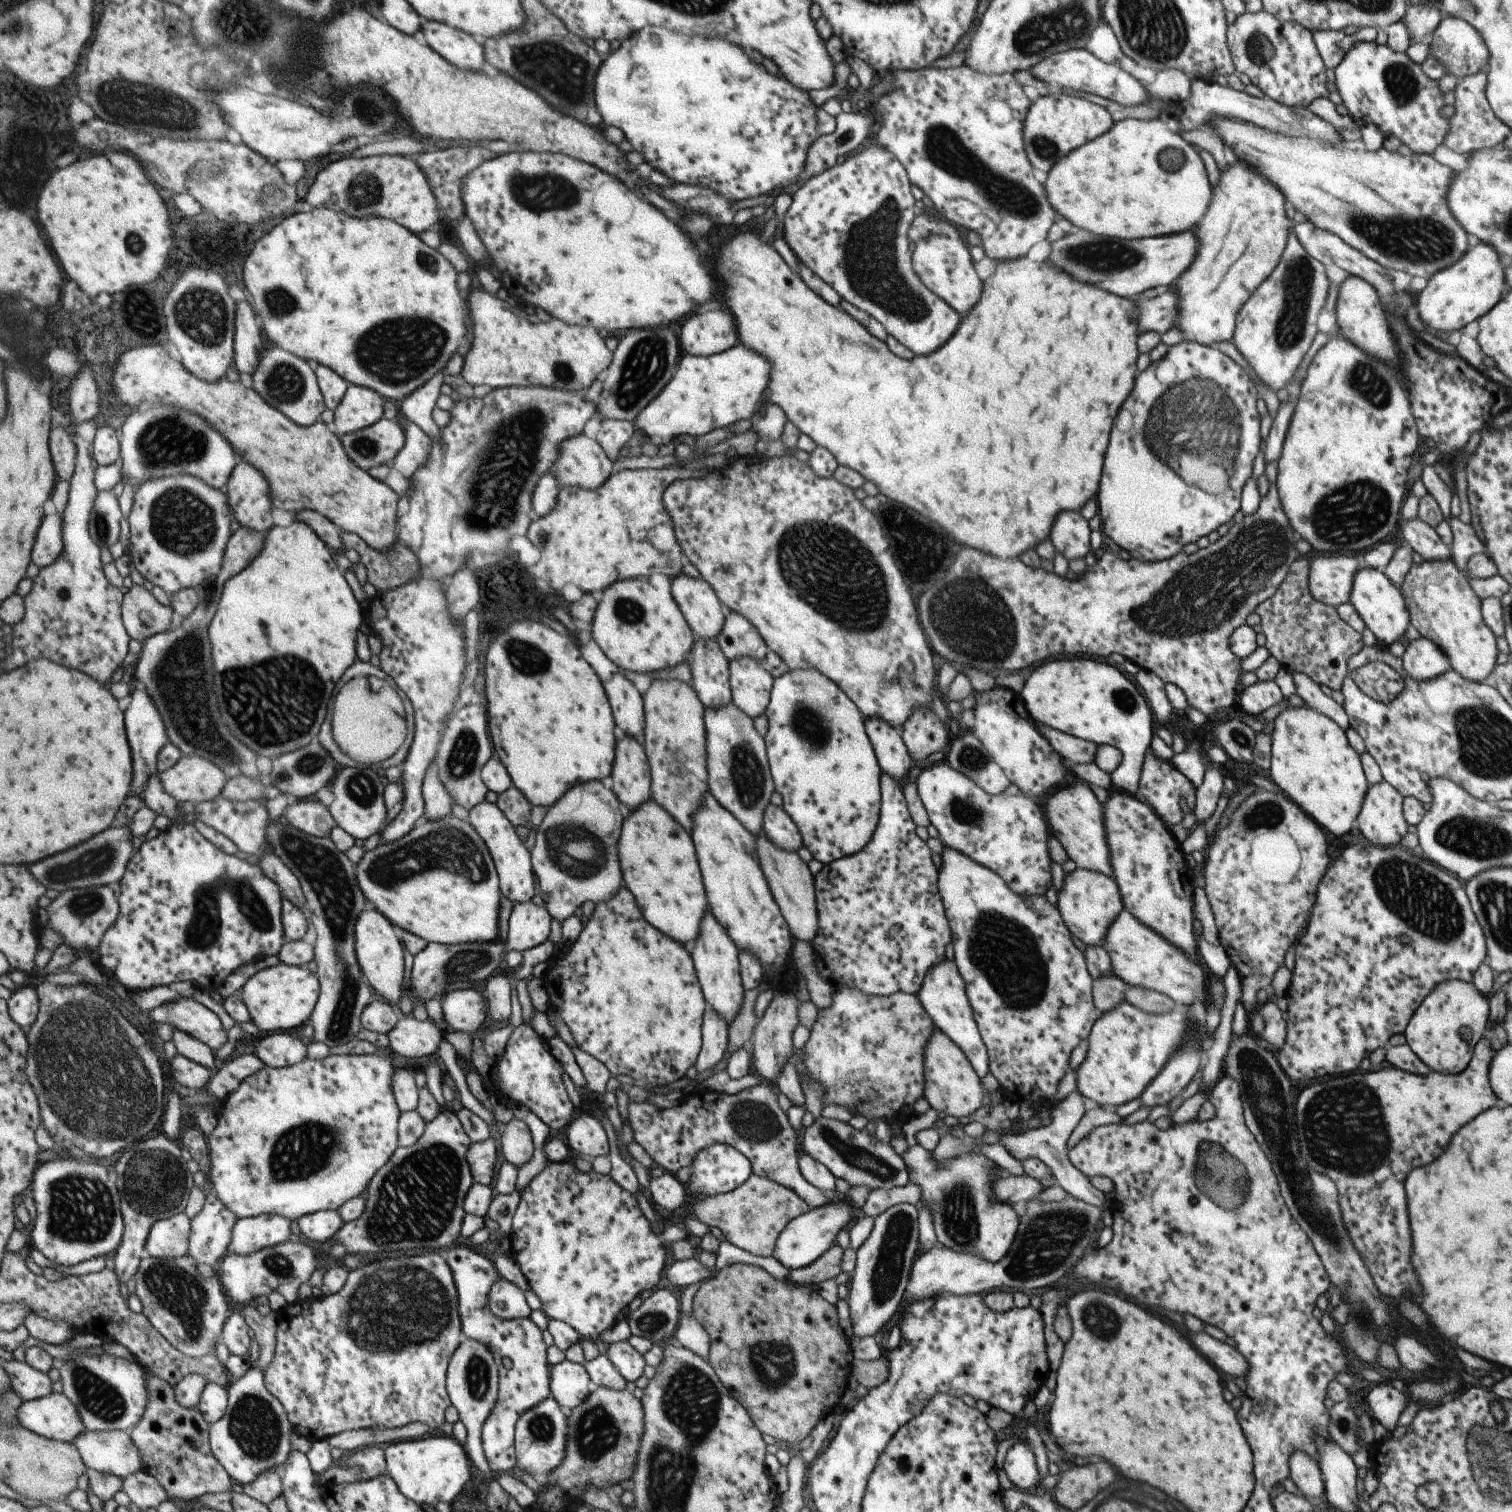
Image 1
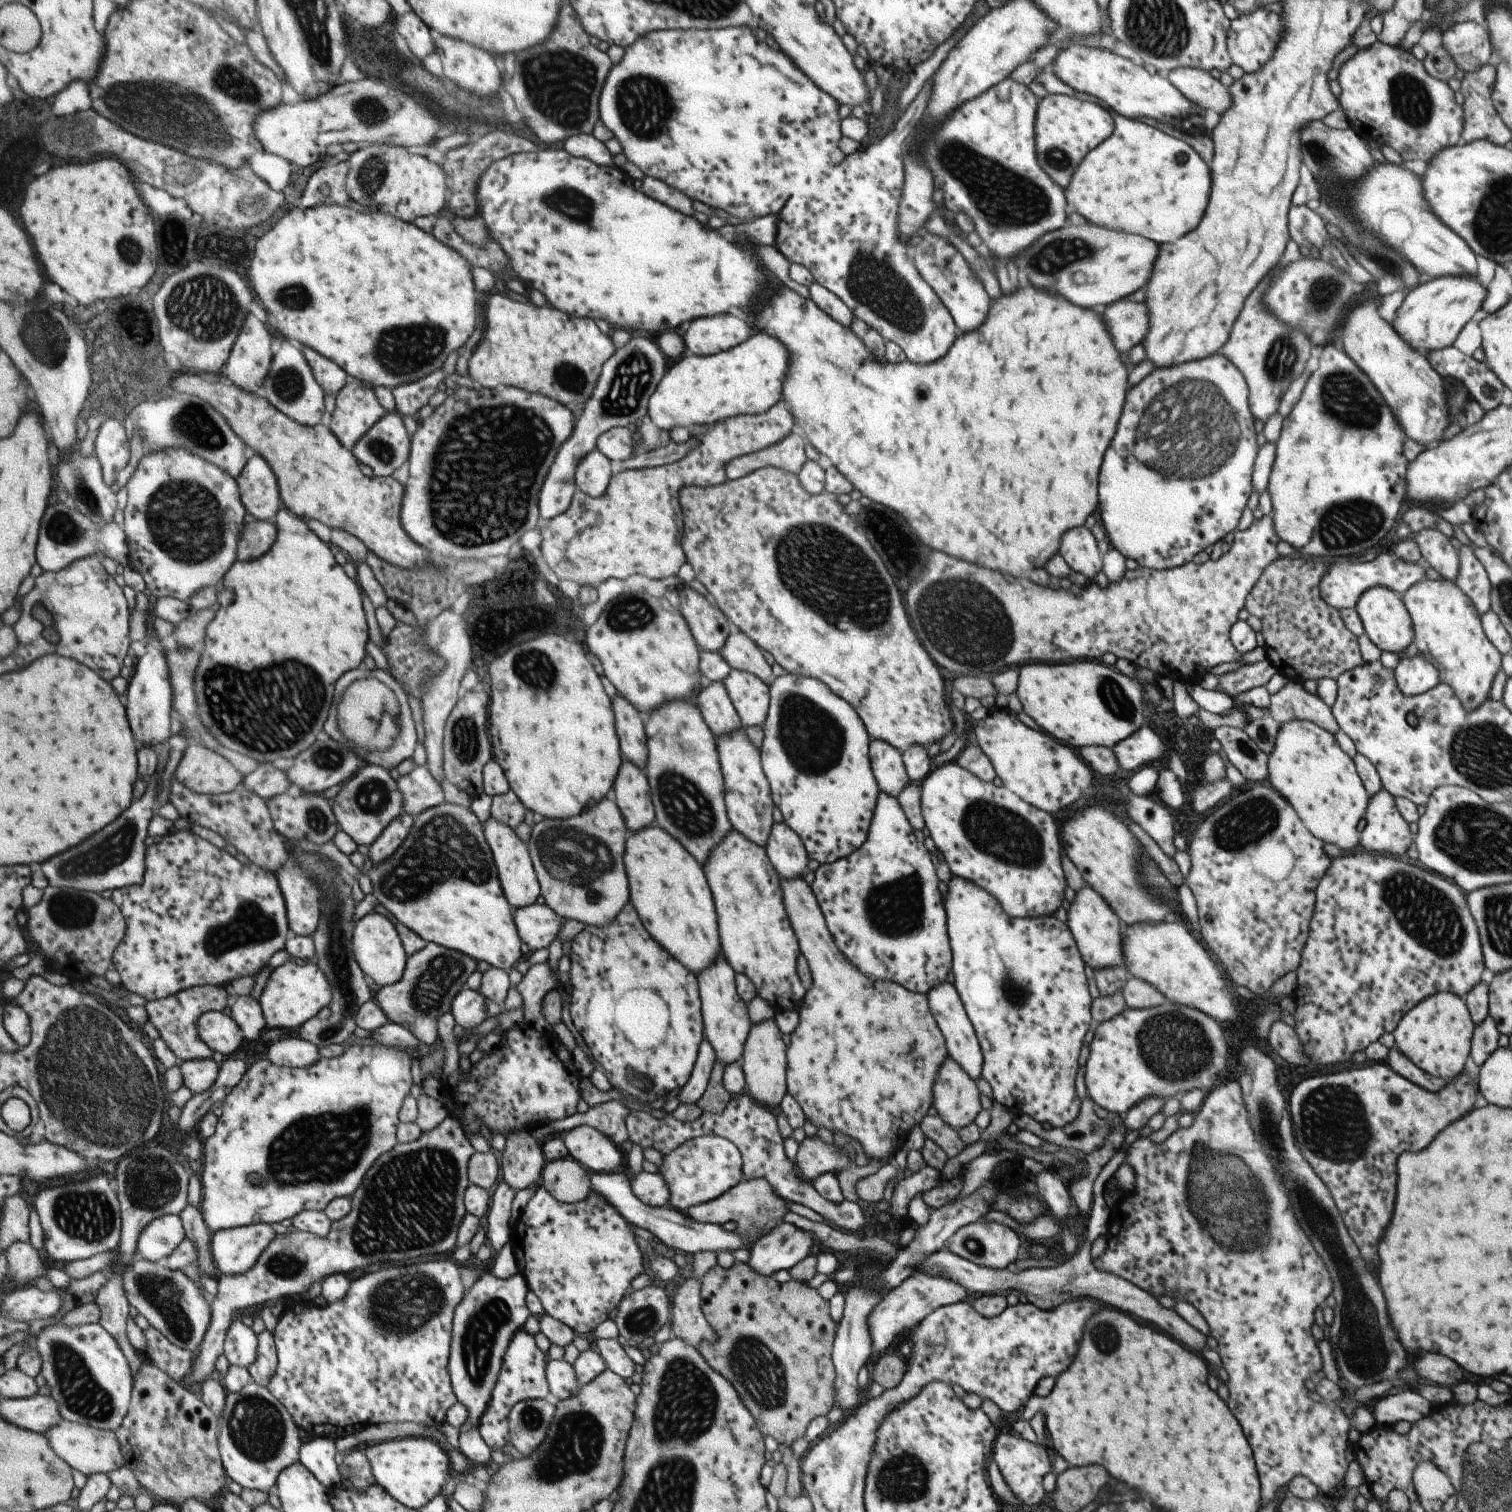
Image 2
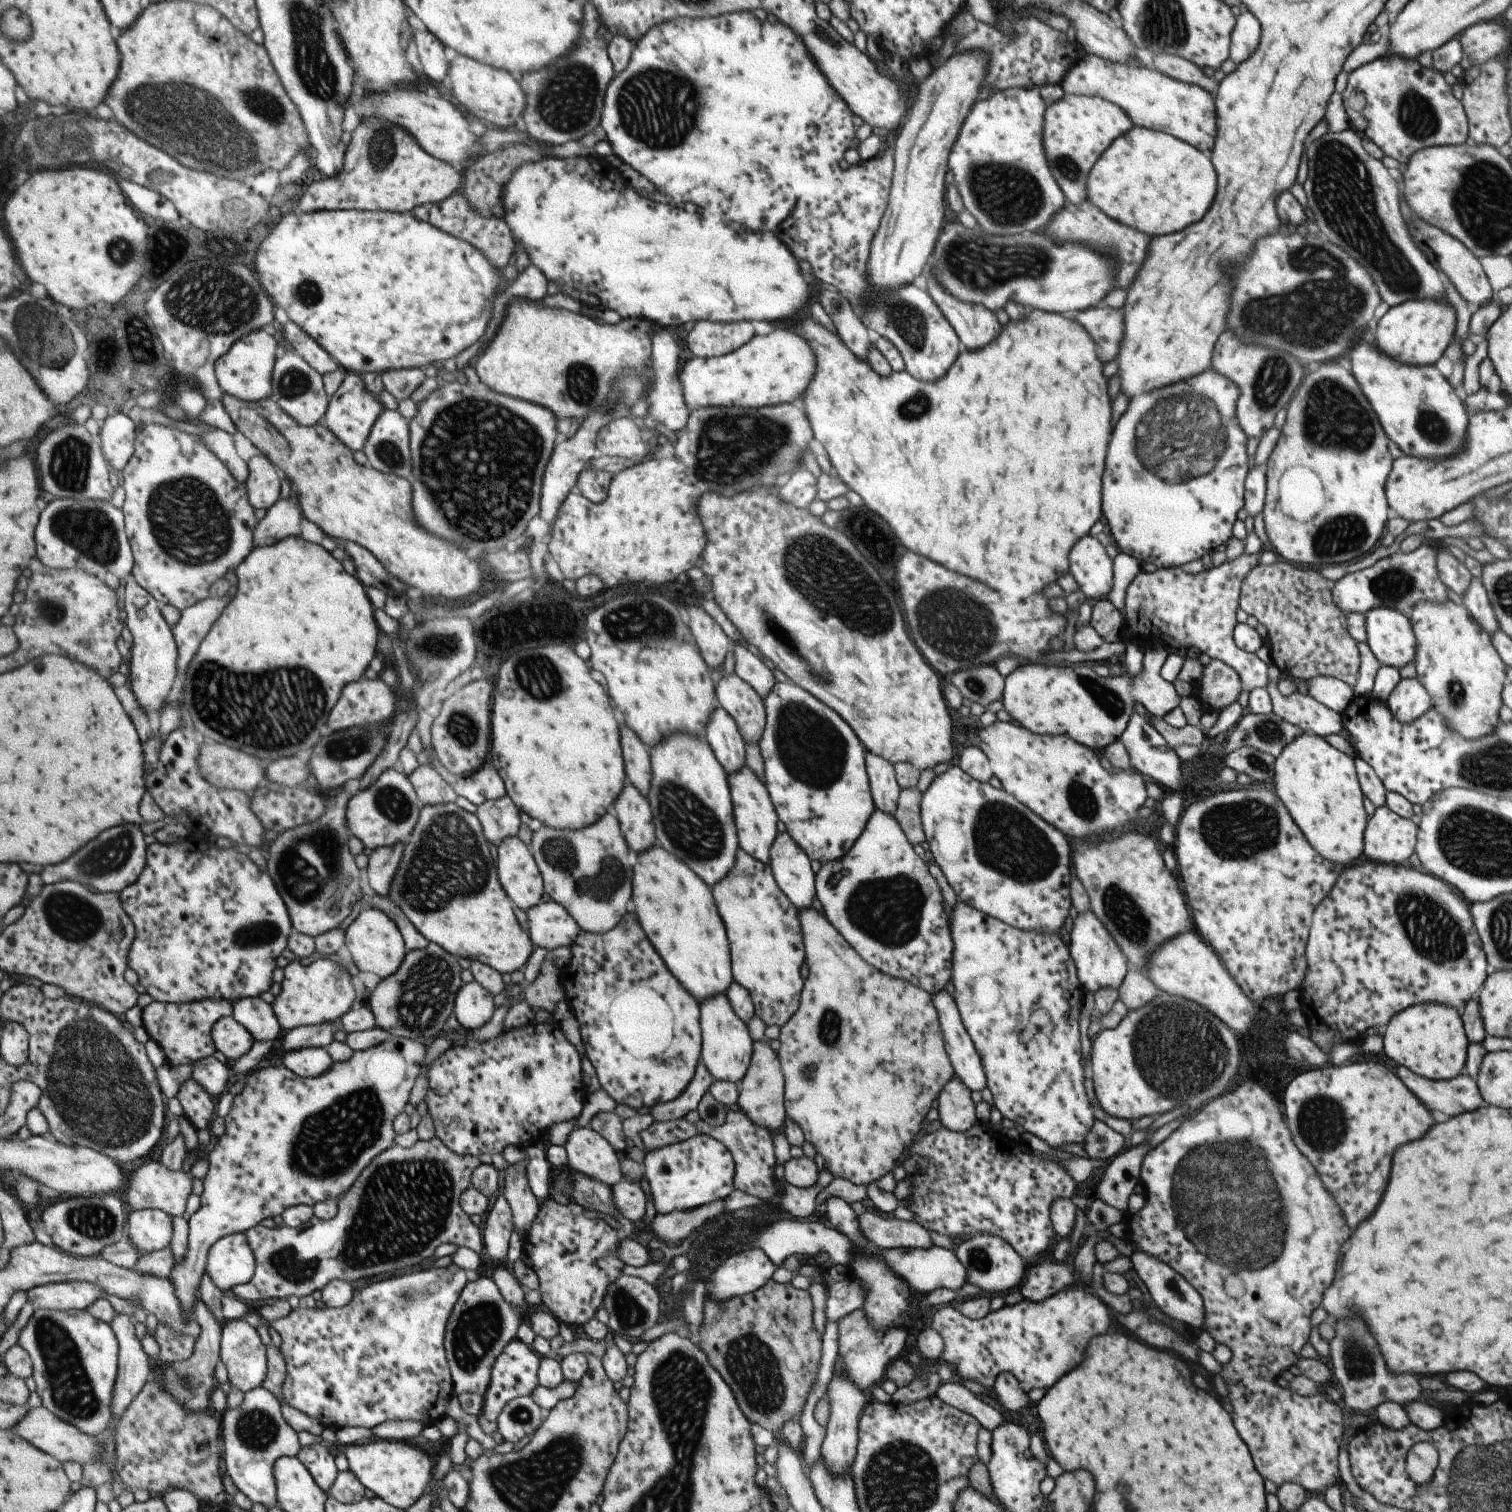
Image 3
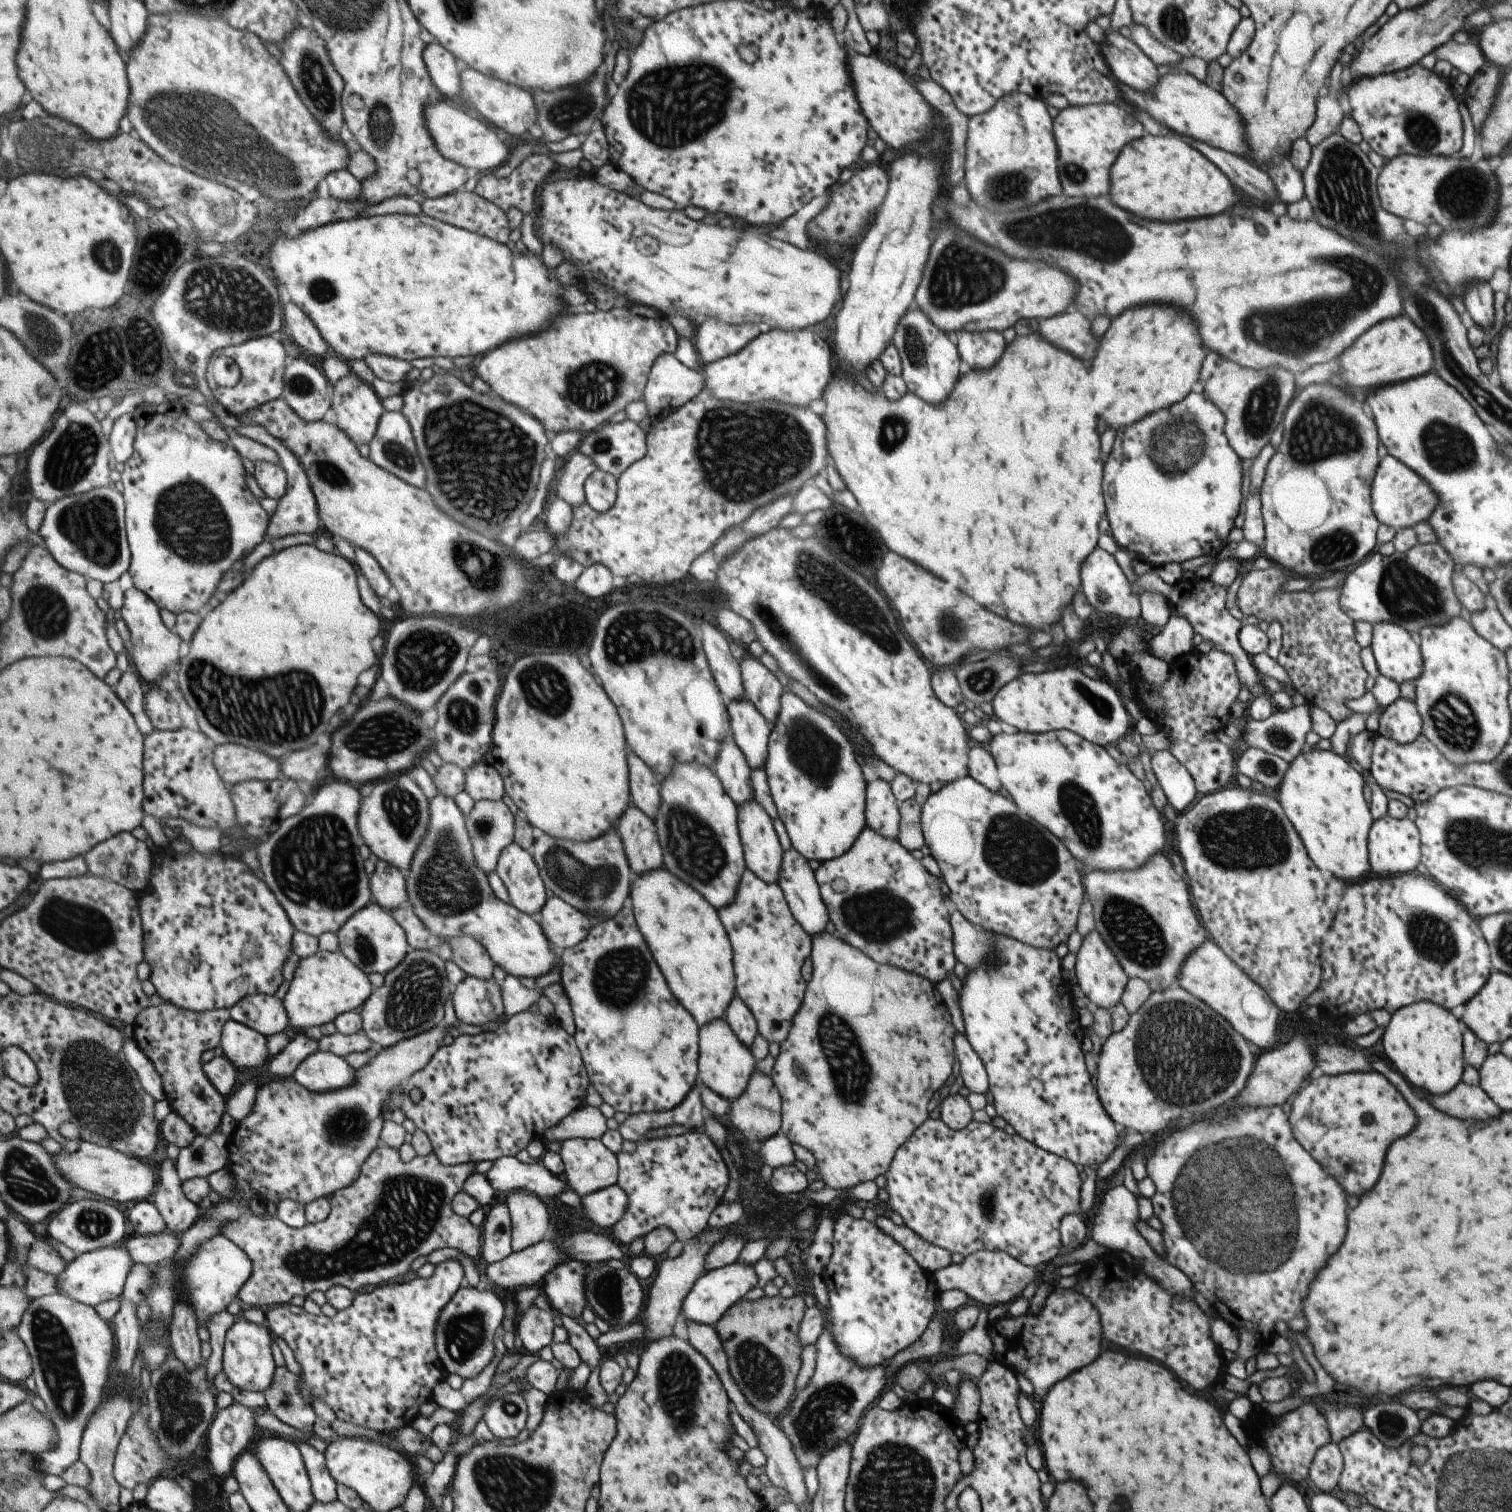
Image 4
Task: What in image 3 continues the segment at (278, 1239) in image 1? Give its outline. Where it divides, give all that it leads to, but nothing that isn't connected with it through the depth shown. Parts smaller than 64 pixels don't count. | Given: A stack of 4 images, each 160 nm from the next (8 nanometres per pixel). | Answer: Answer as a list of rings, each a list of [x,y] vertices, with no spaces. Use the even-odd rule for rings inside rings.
[[[237,1233],[220,1238],[210,1248],[206,1272],[225,1294],[230,1294],[237,1285],[253,1280],[256,1265],[247,1233]]]

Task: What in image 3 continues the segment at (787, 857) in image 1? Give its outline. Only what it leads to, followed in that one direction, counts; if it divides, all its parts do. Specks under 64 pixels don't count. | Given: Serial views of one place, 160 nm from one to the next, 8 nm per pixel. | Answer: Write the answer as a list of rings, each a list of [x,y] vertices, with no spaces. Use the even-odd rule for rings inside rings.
[[[807,907],[798,910],[798,921],[800,924],[800,931],[802,932],[802,943],[804,946],[804,962],[808,966],[808,976],[802,984],[802,989],[800,992],[800,999],[798,1002],[797,1010],[791,1015],[791,1018],[780,1026],[780,1033],[778,1040],[780,1042],[779,1049],[776,1051],[778,1054],[778,1059],[780,1062],[780,1071],[782,1072],[784,1078],[784,1112],[789,1121],[795,1121],[796,1125],[800,1126],[802,1130],[804,1140],[810,1142],[816,1153],[821,1154],[824,1158],[824,1165],[834,1174],[834,1177],[841,1177],[845,1180],[849,1180],[856,1185],[867,1186],[873,1180],[880,1179],[886,1172],[892,1171],[897,1165],[900,1157],[905,1153],[906,1148],[912,1143],[912,1141],[921,1133],[921,1122],[926,1118],[928,1110],[931,1109],[931,1102],[936,1099],[938,1092],[942,1089],[942,1086],[950,1080],[953,1074],[953,1069],[949,1059],[947,1058],[947,1053],[944,1049],[944,1042],[942,1039],[941,1027],[939,1022],[937,1022],[938,1014],[936,1013],[935,1007],[932,1005],[930,994],[927,994],[924,990],[919,987],[913,986],[910,982],[904,981],[903,979],[896,979],[890,977],[889,975],[879,972],[875,967],[867,964],[856,952],[843,940],[843,937],[829,924],[829,921],[819,912],[815,911],[813,907]]]

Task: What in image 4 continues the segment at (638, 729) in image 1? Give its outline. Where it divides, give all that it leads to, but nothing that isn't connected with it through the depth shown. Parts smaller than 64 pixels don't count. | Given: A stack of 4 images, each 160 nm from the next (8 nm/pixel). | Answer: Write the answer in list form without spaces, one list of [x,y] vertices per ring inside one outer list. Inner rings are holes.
[[[635,752],[628,756],[630,766],[630,791],[633,804],[643,809],[650,819],[657,816],[661,804],[659,780],[653,776],[651,768]]]

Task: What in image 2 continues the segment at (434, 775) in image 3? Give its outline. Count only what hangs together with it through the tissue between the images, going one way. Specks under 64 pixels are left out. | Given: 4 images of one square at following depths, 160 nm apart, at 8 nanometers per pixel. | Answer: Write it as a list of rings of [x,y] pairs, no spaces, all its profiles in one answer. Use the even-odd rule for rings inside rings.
[[[427,764],[416,766],[411,774],[402,776],[398,780],[398,787],[405,796],[405,812],[415,818],[445,800],[445,792]]]

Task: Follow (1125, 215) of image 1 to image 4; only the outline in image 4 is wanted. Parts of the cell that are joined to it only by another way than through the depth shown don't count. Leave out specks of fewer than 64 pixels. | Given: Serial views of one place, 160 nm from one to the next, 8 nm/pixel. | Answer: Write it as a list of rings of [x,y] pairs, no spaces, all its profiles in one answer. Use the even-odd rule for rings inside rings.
[[[1173,133],[1145,134],[1123,145],[1109,169],[1109,200],[1121,210],[1147,220],[1205,218],[1233,206],[1237,194],[1227,178],[1185,139]]]

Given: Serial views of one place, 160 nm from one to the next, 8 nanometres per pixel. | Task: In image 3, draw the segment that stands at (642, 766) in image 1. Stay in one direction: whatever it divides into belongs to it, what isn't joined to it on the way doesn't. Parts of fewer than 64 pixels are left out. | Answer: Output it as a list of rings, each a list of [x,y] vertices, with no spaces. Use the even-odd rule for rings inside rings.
[[[627,782],[621,796],[614,802],[614,809],[632,850],[646,852],[651,845],[657,844],[649,799],[636,786]]]

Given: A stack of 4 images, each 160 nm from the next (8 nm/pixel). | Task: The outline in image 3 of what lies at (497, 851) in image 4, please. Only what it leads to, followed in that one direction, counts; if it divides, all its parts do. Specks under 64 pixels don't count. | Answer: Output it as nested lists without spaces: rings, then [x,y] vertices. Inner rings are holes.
[[[509,795],[498,801],[484,802],[478,807],[476,813],[490,843],[499,846],[506,838],[518,836],[522,828],[521,812],[518,804]]]

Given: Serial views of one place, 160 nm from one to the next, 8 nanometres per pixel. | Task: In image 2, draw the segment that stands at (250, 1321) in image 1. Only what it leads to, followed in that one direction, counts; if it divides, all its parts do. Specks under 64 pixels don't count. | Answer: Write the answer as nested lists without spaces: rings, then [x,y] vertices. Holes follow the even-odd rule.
[[[264,1330],[258,1334],[258,1355],[255,1362],[248,1366],[252,1380],[268,1386],[272,1376],[277,1372],[279,1359],[274,1332]]]

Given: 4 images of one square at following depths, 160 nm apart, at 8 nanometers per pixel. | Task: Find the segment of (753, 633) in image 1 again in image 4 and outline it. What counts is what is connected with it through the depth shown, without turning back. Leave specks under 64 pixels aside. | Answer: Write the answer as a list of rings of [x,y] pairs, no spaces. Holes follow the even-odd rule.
[[[748,655],[738,663],[744,698],[755,706],[771,728],[778,713],[780,694],[785,688],[760,659]]]

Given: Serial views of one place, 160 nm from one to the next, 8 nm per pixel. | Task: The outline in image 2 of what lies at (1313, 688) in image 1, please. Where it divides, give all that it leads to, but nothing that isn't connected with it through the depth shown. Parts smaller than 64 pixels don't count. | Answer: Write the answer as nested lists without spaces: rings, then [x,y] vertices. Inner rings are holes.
[[[1287,681],[1278,692],[1272,694],[1268,709],[1268,714],[1279,724],[1297,719],[1313,721],[1332,735],[1340,729],[1330,707],[1317,693],[1310,694],[1303,689],[1302,683],[1296,681]]]

